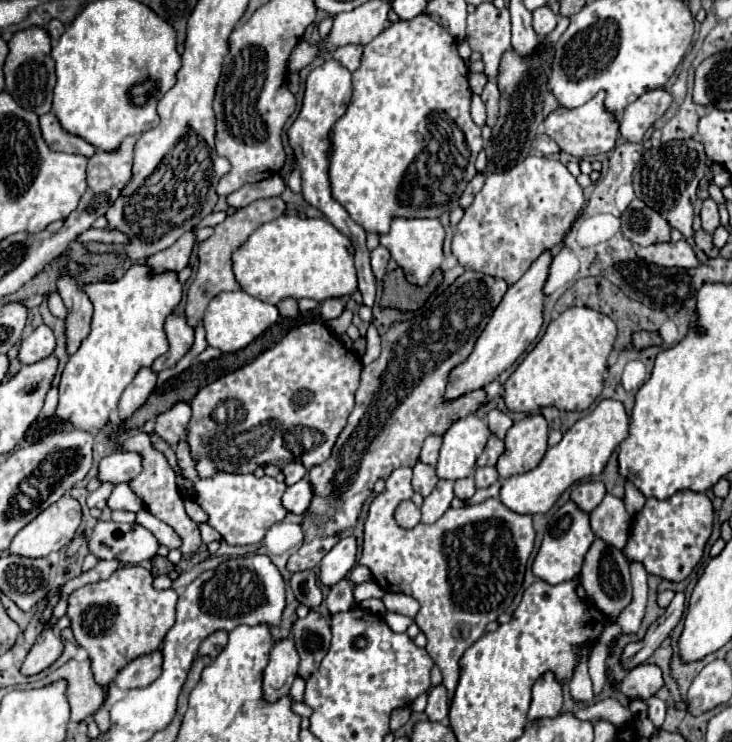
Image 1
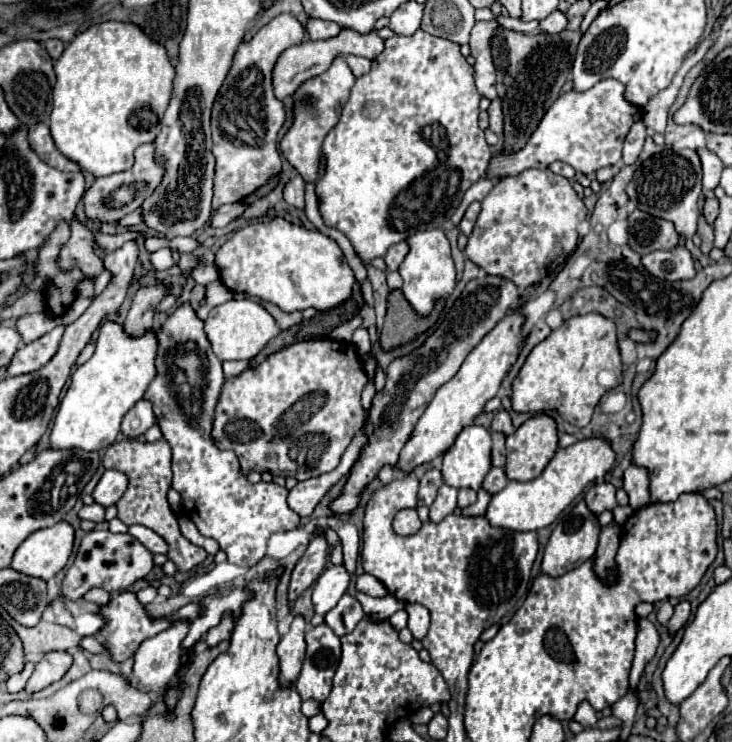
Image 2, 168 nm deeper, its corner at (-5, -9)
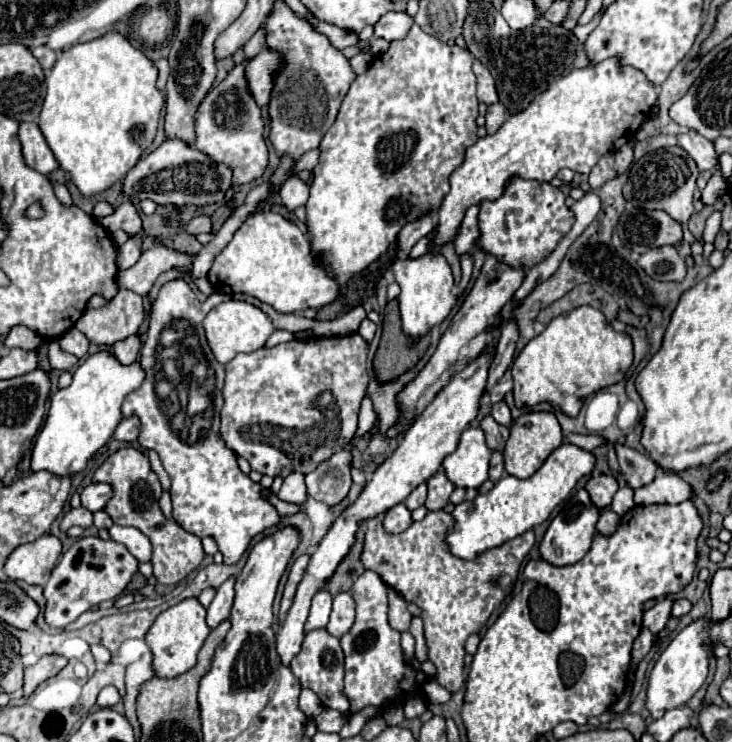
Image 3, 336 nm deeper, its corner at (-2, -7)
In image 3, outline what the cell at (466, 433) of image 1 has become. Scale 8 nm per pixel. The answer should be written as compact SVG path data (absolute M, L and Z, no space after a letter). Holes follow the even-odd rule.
M466 428L460 436L458 448L442 462L446 476L458 488L480 488L488 480L488 462L492 450L486 446L484 432L480 428Z

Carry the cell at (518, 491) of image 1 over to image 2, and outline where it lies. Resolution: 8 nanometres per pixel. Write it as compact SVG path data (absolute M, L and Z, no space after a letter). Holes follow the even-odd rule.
M603 436L579 440L567 448L559 448L543 474L531 482L507 482L507 486L491 496L485 516L493 526L527 532L549 526L571 502L595 480L603 480L615 464L615 450Z

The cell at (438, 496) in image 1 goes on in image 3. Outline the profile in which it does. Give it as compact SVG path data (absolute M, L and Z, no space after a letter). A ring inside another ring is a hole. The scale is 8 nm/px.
M438 470L428 482L428 498L426 498L426 508L428 510L442 510L448 504L448 498L454 490L454 484L446 478L444 470Z

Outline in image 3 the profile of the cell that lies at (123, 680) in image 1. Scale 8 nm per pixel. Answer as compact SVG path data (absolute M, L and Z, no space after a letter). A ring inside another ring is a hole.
M186 598L180 604L162 612L146 634L146 644L154 654L154 672L162 678L174 678L184 674L196 664L196 654L202 648L210 628L206 624L206 608L196 598Z

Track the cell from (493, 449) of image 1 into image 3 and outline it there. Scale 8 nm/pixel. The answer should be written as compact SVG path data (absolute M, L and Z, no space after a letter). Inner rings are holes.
M486 416L482 422L480 422L480 428L484 430L486 434L486 442L488 442L488 448L490 450L502 450L506 440L508 440L508 428L498 424L492 416Z

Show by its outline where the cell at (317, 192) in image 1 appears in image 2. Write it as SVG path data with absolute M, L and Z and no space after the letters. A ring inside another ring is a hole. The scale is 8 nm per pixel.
M339 56L333 60L331 68L307 82L303 82L295 92L295 122L281 140L281 152L291 162L291 166L301 174L305 182L317 182L321 168L321 142L325 134L339 122L341 110L349 100L349 92L355 84L355 76Z

